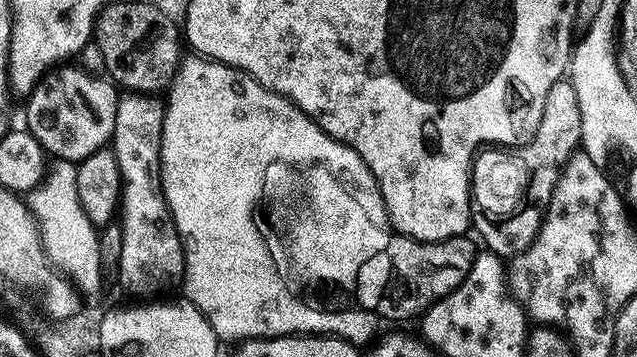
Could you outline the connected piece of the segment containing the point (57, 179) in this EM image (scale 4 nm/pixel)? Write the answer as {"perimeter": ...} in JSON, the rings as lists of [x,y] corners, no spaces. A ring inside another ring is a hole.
{"perimeter":[[[58,161],[54,169],[48,171],[46,178],[26,195],[25,201],[39,224],[39,235],[43,240],[43,251],[48,261],[60,266],[62,273],[84,295],[95,294],[103,286],[105,271],[101,260],[101,234],[77,196],[76,163]]]}

